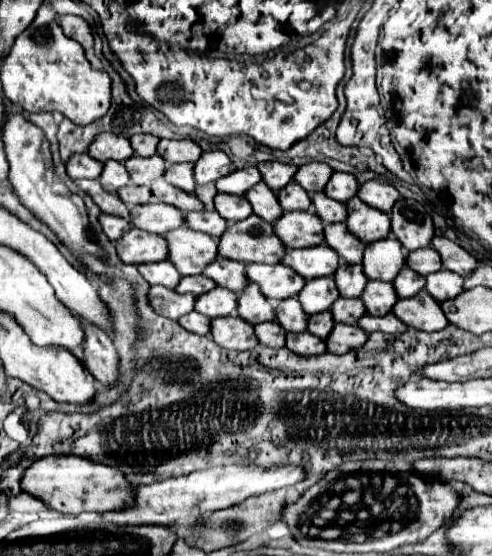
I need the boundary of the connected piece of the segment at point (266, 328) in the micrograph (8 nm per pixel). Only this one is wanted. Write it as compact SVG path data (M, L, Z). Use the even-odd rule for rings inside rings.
M276 321L256 325L256 335L260 343L268 347L286 347L286 331L282 331L282 327L278 327Z

